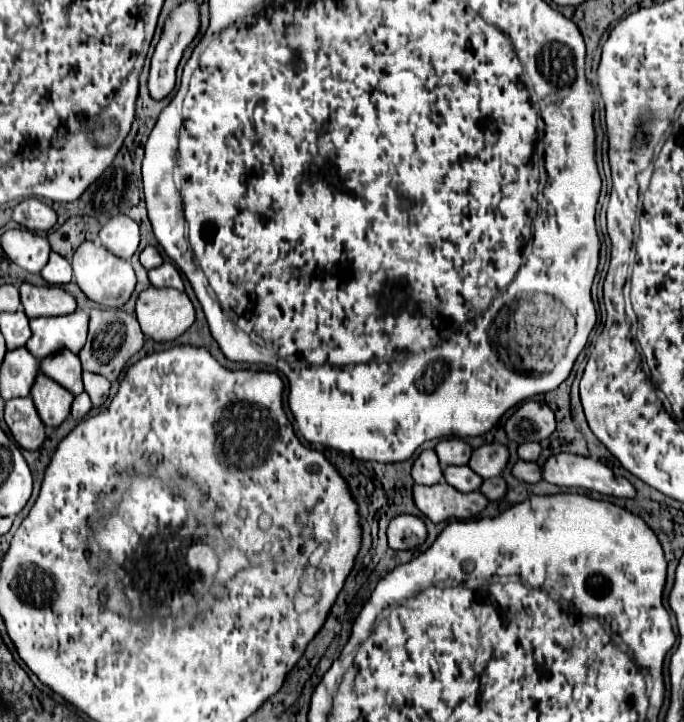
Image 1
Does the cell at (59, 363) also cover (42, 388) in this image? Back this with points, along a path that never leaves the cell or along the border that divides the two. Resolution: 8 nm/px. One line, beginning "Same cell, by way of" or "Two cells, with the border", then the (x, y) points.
Two cells, with the border (40, 370), (47, 377), (54, 379), (59, 385), (65, 387), (67, 391), (73, 393), (74, 396)

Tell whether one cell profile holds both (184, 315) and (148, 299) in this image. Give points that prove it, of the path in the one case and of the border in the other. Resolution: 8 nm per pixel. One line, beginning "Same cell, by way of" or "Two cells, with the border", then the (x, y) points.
Same cell, by way of (169, 300)

